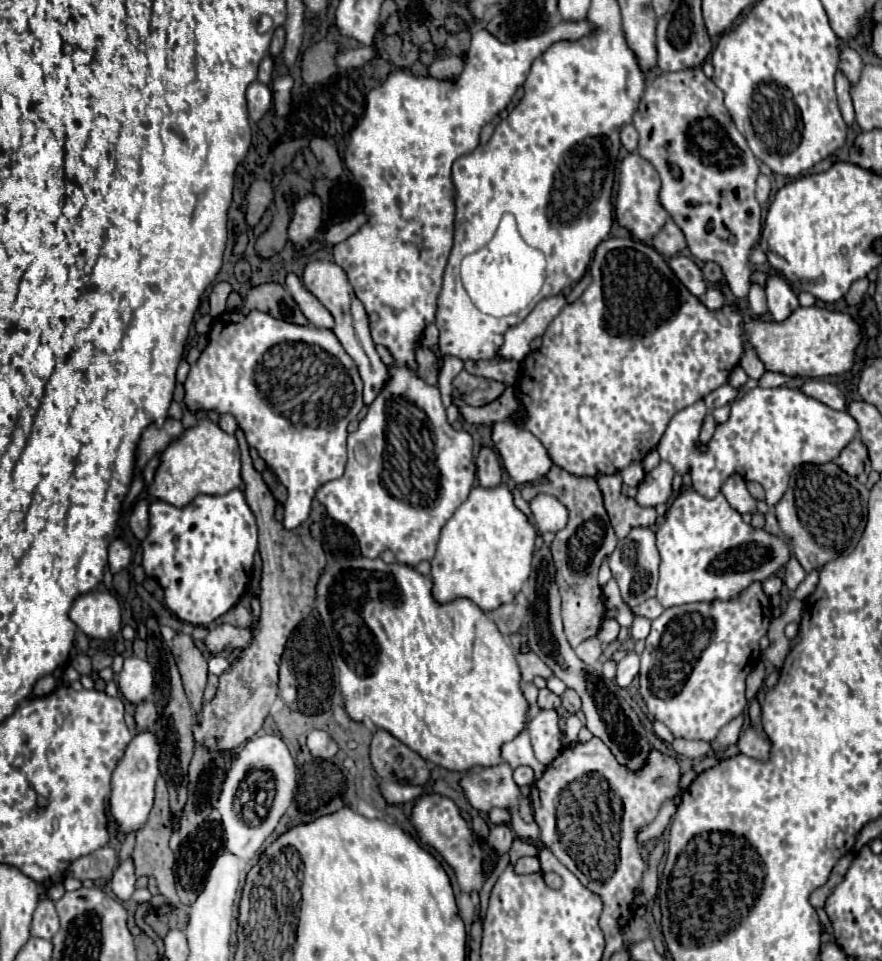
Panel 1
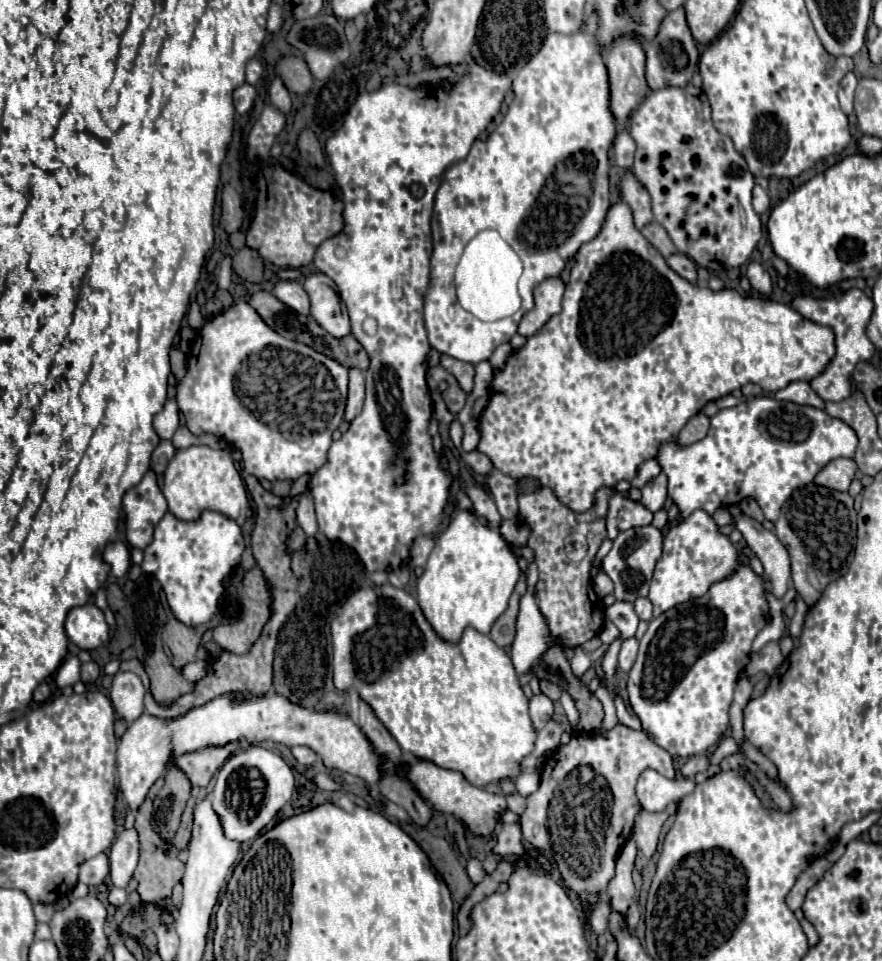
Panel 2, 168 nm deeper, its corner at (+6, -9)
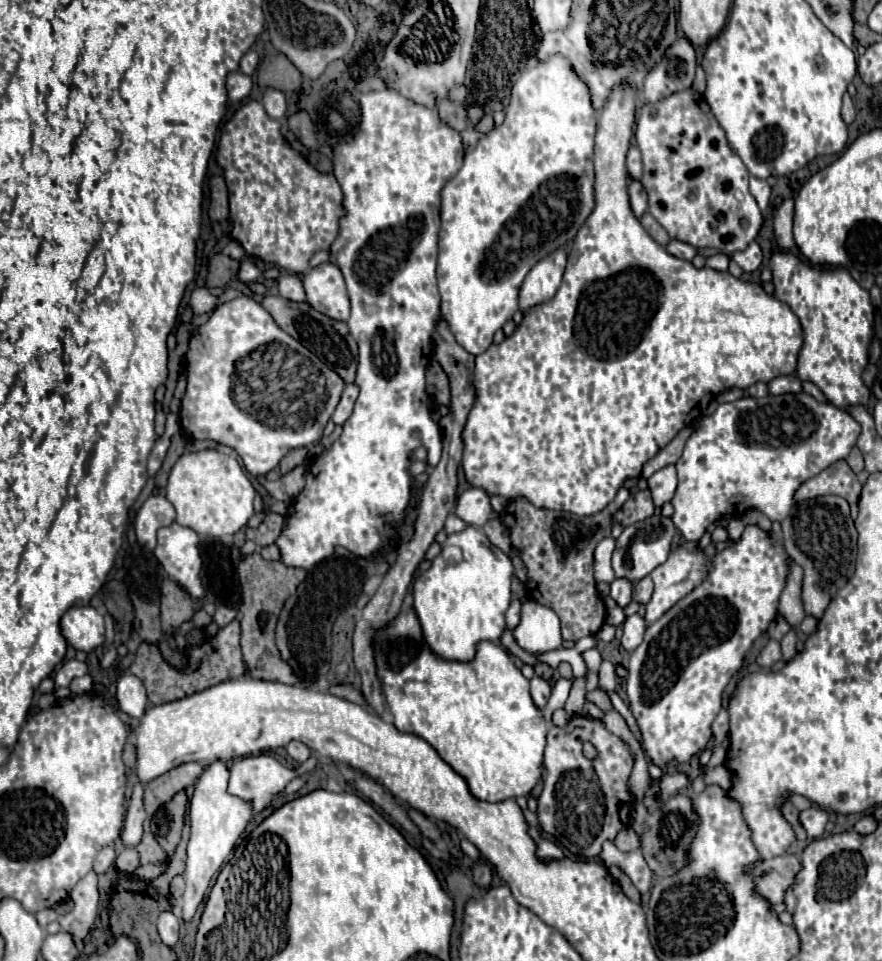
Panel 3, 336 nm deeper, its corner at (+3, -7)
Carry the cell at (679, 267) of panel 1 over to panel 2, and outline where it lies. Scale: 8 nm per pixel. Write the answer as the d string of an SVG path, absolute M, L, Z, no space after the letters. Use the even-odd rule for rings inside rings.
M674 253L674 255L670 255L666 261L668 261L668 265L670 265L678 275L682 275L684 279L688 279L690 283L696 283L696 263L692 263L692 259L688 259L688 257L682 255L682 253Z

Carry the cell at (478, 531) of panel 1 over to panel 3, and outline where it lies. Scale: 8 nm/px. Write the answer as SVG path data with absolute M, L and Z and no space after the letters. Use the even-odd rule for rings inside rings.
M467 525L459 533L451 533L445 547L459 549L461 557L451 563L439 553L431 561L431 567L417 575L413 583L415 613L423 625L427 645L431 645L439 657L471 661L479 641L499 641L505 629L515 569L509 555L493 547L487 535L473 525Z

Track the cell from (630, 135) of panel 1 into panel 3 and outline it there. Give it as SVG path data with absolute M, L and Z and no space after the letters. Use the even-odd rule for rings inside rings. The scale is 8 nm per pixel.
M631 145L629 153L627 153L627 171L629 171L629 175L633 179L641 179L641 171L643 171L641 153L639 153L639 149L635 145Z

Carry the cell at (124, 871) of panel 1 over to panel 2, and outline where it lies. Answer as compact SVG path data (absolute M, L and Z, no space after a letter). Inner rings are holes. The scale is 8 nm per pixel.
M124 829L110 847L110 877L114 887L126 887L138 865L138 833L136 829Z

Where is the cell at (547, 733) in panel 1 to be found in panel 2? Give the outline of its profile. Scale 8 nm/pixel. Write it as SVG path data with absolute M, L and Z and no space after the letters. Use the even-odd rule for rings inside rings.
M544 693L534 695L530 699L530 719L534 723L534 729L542 729L550 719L552 719L552 699L546 697Z

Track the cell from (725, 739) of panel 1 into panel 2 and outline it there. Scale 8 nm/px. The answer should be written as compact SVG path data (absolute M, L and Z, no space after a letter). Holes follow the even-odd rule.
M696 755L696 757L690 757L686 763L684 763L684 767L680 769L680 773L684 775L684 777L692 777L694 779L694 775L698 773L698 771L706 771L708 769L708 759L704 757L704 755Z

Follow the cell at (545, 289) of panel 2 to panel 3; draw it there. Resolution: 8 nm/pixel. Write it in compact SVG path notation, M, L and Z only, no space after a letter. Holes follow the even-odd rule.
M563 249L551 253L531 269L531 273L523 281L523 289L519 291L519 309L521 313L529 313L533 307L547 303L555 297L557 289L561 287L563 273L567 265L567 255Z

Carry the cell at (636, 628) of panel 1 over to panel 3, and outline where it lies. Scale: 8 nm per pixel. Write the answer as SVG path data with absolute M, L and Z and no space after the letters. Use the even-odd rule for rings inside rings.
M615 579L611 583L611 597L617 601L621 609L625 609L631 603L631 583L623 579Z

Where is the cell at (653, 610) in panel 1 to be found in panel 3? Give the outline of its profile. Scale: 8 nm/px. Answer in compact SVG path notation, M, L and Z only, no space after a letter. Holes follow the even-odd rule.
M645 577L643 581L639 581L635 587L633 587L633 599L639 603L639 605L647 605L651 601L651 593L653 593L653 581L649 577Z

